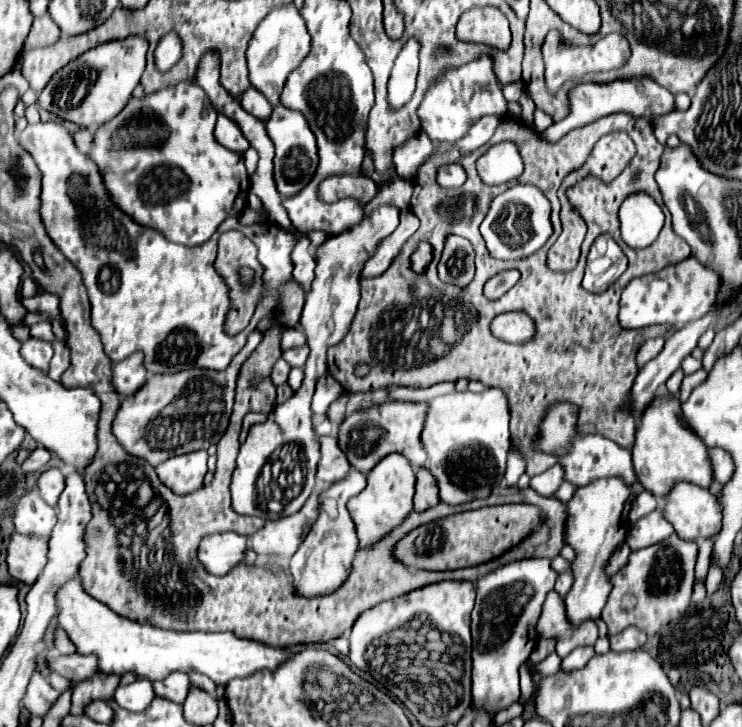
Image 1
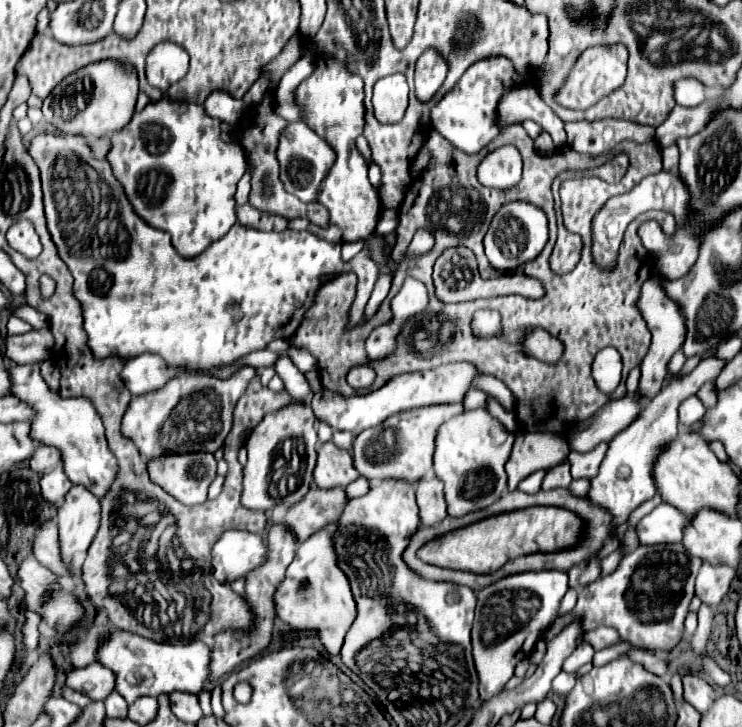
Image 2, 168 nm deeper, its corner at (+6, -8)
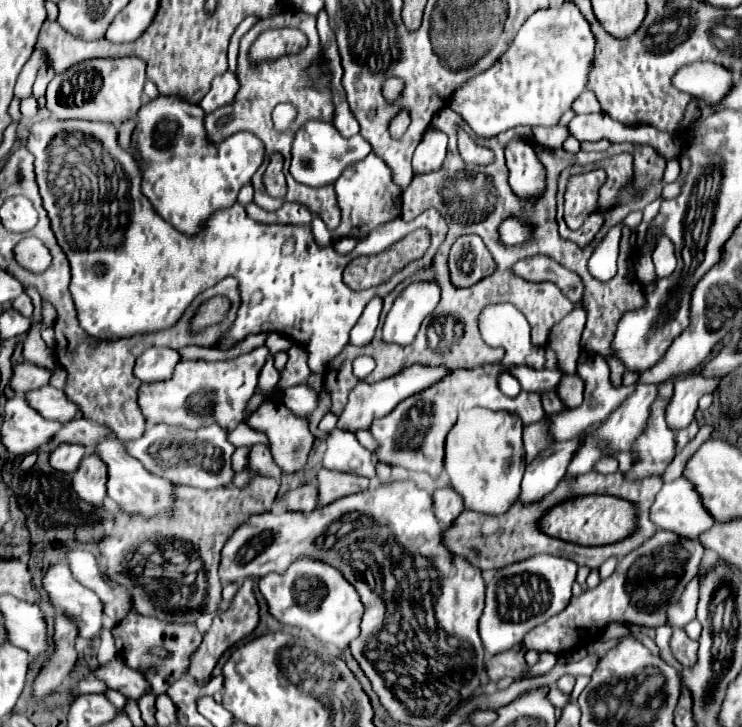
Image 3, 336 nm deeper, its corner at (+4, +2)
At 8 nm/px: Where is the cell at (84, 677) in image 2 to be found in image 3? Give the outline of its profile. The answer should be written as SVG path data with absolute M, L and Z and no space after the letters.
M114 658L108 664L98 666L92 674L94 678L106 682L110 690L118 690L126 698L134 698L134 700L138 700L150 688L146 678L138 670L124 664L120 658Z

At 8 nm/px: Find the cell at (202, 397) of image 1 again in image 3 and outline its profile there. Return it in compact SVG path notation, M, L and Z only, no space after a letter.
M260 346L252 352L236 356L224 362L202 362L202 360L182 360L176 366L174 376L168 382L142 384L138 390L138 406L146 418L148 426L158 422L184 426L188 430L198 430L200 426L218 424L230 428L244 418L244 408L258 384L258 372L264 366L268 348Z

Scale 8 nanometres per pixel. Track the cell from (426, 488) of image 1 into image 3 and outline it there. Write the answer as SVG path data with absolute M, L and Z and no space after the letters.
M450 486L436 488L434 494L432 494L432 500L434 500L434 514L436 514L438 522L444 524L446 528L464 510L464 504L462 504L460 496Z

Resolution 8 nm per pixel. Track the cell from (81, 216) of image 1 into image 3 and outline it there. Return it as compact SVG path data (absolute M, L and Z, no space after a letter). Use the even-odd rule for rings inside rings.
M42 120L36 122L30 130L30 138L26 148L36 156L36 180L40 186L40 196L44 200L44 208L48 212L48 218L52 220L52 230L56 234L58 244L62 246L64 254L70 260L72 266L72 282L70 292L78 310L80 326L94 336L96 340L120 340L130 338L136 334L152 334L172 328L184 314L184 310L192 304L192 300L202 294L204 290L212 288L216 282L224 278L236 278L238 290L240 290L240 308L234 324L220 336L216 348L228 350L242 342L250 334L258 332L278 332L286 338L306 344L308 352L308 366L312 372L324 370L326 364L342 352L342 348L348 344L348 334L354 328L356 320L360 318L364 306L374 296L386 296L392 292L392 288L406 280L412 272L420 268L428 268L432 262L432 256L436 248L444 242L444 236L448 232L446 220L436 210L424 210L420 216L416 216L412 222L404 222L396 218L396 222L388 222L388 226L378 226L368 234L364 240L356 244L356 248L350 254L338 254L334 246L318 246L312 228L310 226L268 226L262 222L254 222L244 212L244 206L234 204L230 210L222 210L212 216L212 220L206 224L206 228L196 236L186 236L178 232L170 222L160 218L148 198L140 192L140 168L134 156L118 146L118 160L112 168L112 172L100 170L92 176L90 172L78 170L78 164L66 164L64 156L54 156L54 138L62 138L66 142L68 136L72 136L76 124L72 122L60 122L60 120ZM416 226L424 226L426 230L432 230L432 246L428 248L428 254L424 258L418 258L416 262L408 262L400 274L394 274L384 286L376 286L372 290L360 290L354 292L350 288L344 288L342 282L342 268L356 256L364 254L380 254L390 244L398 242Z

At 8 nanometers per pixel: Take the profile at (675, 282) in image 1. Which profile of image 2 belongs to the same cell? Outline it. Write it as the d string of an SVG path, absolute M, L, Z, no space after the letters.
M648 278L644 282L642 296L638 300L638 308L640 308L648 328L652 332L652 346L650 346L646 358L640 364L642 378L640 378L640 386L638 386L636 394L638 394L640 400L652 400L660 392L662 382L668 376L666 364L668 364L670 356L682 348L684 336L686 336L686 326L684 326L684 318L682 318L682 312L680 312L678 304L666 296L666 292L662 290L662 286L660 286L660 282L656 278Z

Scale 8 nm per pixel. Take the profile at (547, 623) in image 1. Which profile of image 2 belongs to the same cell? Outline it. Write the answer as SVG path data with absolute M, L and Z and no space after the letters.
M580 642L578 648L574 650L574 654L564 662L564 670L566 670L568 674L572 674L572 672L576 672L580 666L592 662L592 656L594 656L594 648L592 648L588 642Z

